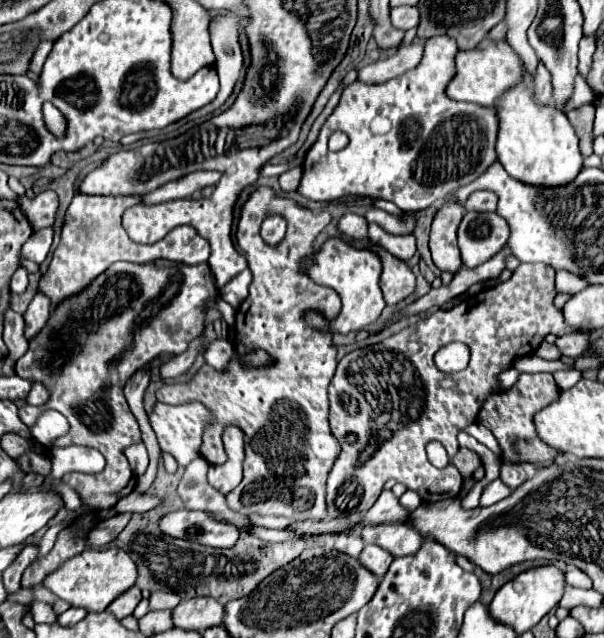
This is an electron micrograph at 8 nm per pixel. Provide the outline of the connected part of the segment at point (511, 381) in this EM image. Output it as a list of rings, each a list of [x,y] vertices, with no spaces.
[[[513,368],[499,374],[497,380],[499,381],[499,388],[501,390],[507,390],[511,388],[516,382],[521,374],[520,371],[516,371]]]

